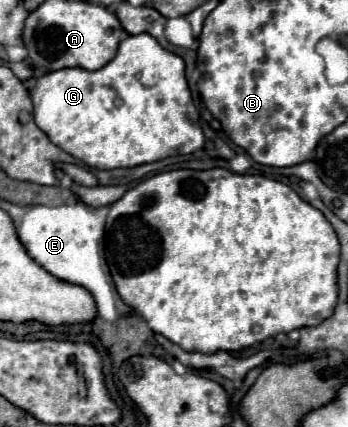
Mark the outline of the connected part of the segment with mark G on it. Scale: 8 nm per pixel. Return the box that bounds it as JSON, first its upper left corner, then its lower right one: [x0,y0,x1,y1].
[31,33,205,169]

